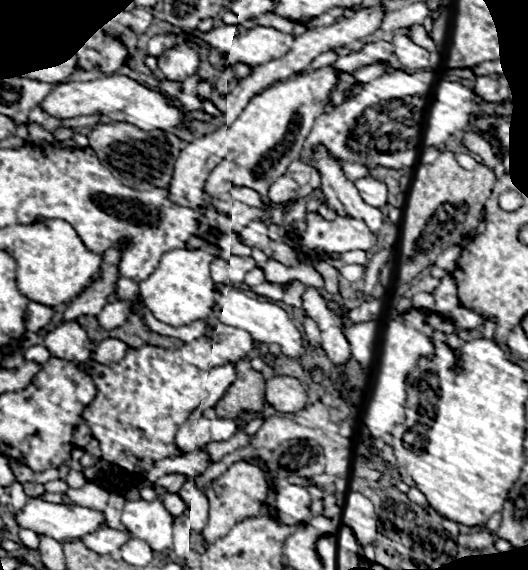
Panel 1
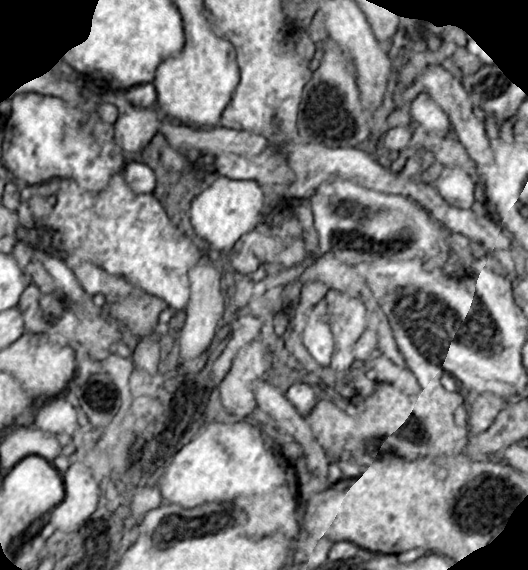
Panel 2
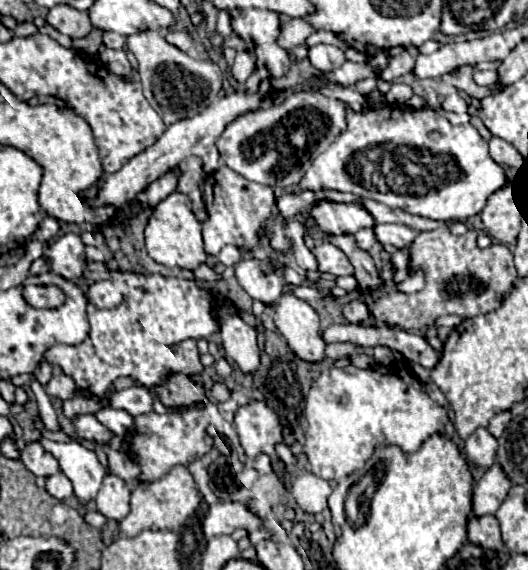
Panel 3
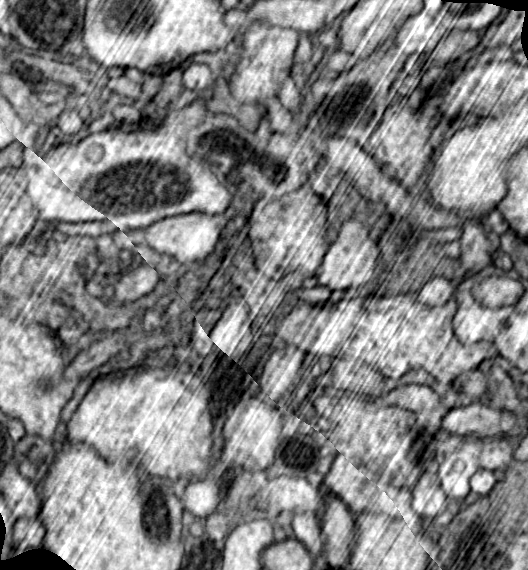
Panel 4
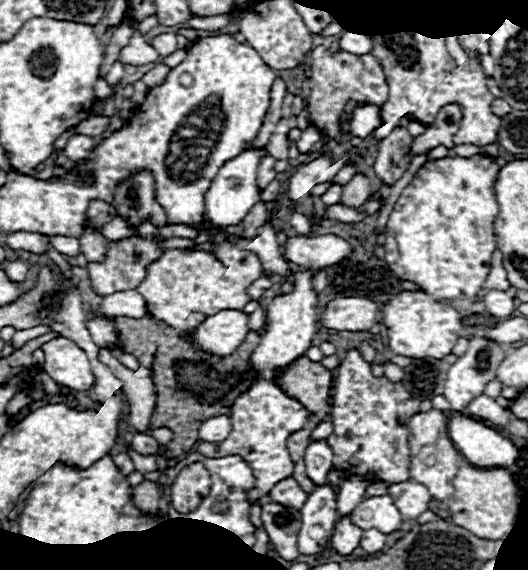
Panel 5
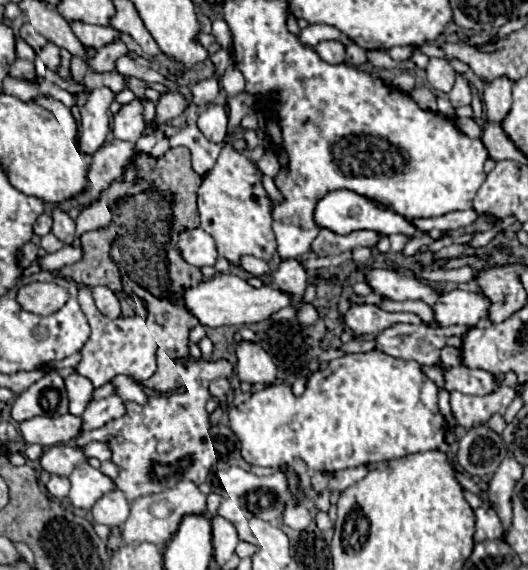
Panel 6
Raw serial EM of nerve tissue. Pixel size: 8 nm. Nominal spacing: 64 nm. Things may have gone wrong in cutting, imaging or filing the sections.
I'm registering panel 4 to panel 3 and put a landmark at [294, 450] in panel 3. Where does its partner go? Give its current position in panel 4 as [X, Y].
[218, 455]

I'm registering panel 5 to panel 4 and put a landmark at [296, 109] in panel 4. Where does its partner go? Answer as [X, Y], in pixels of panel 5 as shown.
[74, 252]

